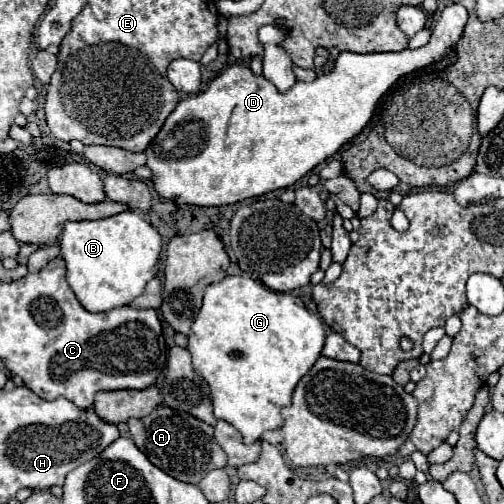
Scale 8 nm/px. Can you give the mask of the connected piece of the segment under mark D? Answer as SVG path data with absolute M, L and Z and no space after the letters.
M409 48L385 54L343 52L329 74L317 76L317 80L309 84L297 82L289 92L281 94L263 76L253 76L249 66L233 64L225 68L205 92L183 98L165 120L161 132L147 146L145 166L153 172L153 188L167 200L195 206L235 204L245 198L289 188L319 162L333 156L345 142L355 138L371 120L379 98L397 78L409 72L413 72L413 50Z

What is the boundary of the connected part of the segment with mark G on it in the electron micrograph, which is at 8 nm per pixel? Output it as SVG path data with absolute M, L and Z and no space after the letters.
M225 276L223 282L211 284L205 290L203 306L193 322L187 350L193 356L195 370L211 386L211 400L215 418L235 426L245 444L257 442L265 430L283 426L281 408L291 404L291 394L297 382L311 370L321 356L325 344L325 330L321 316L311 314L303 302L293 294L273 292L245 276Z

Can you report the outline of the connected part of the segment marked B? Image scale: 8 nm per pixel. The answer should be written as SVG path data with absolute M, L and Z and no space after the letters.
M127 210L93 222L65 222L59 248L77 300L85 310L99 314L127 306L143 294L145 284L159 270L161 236L139 212Z

